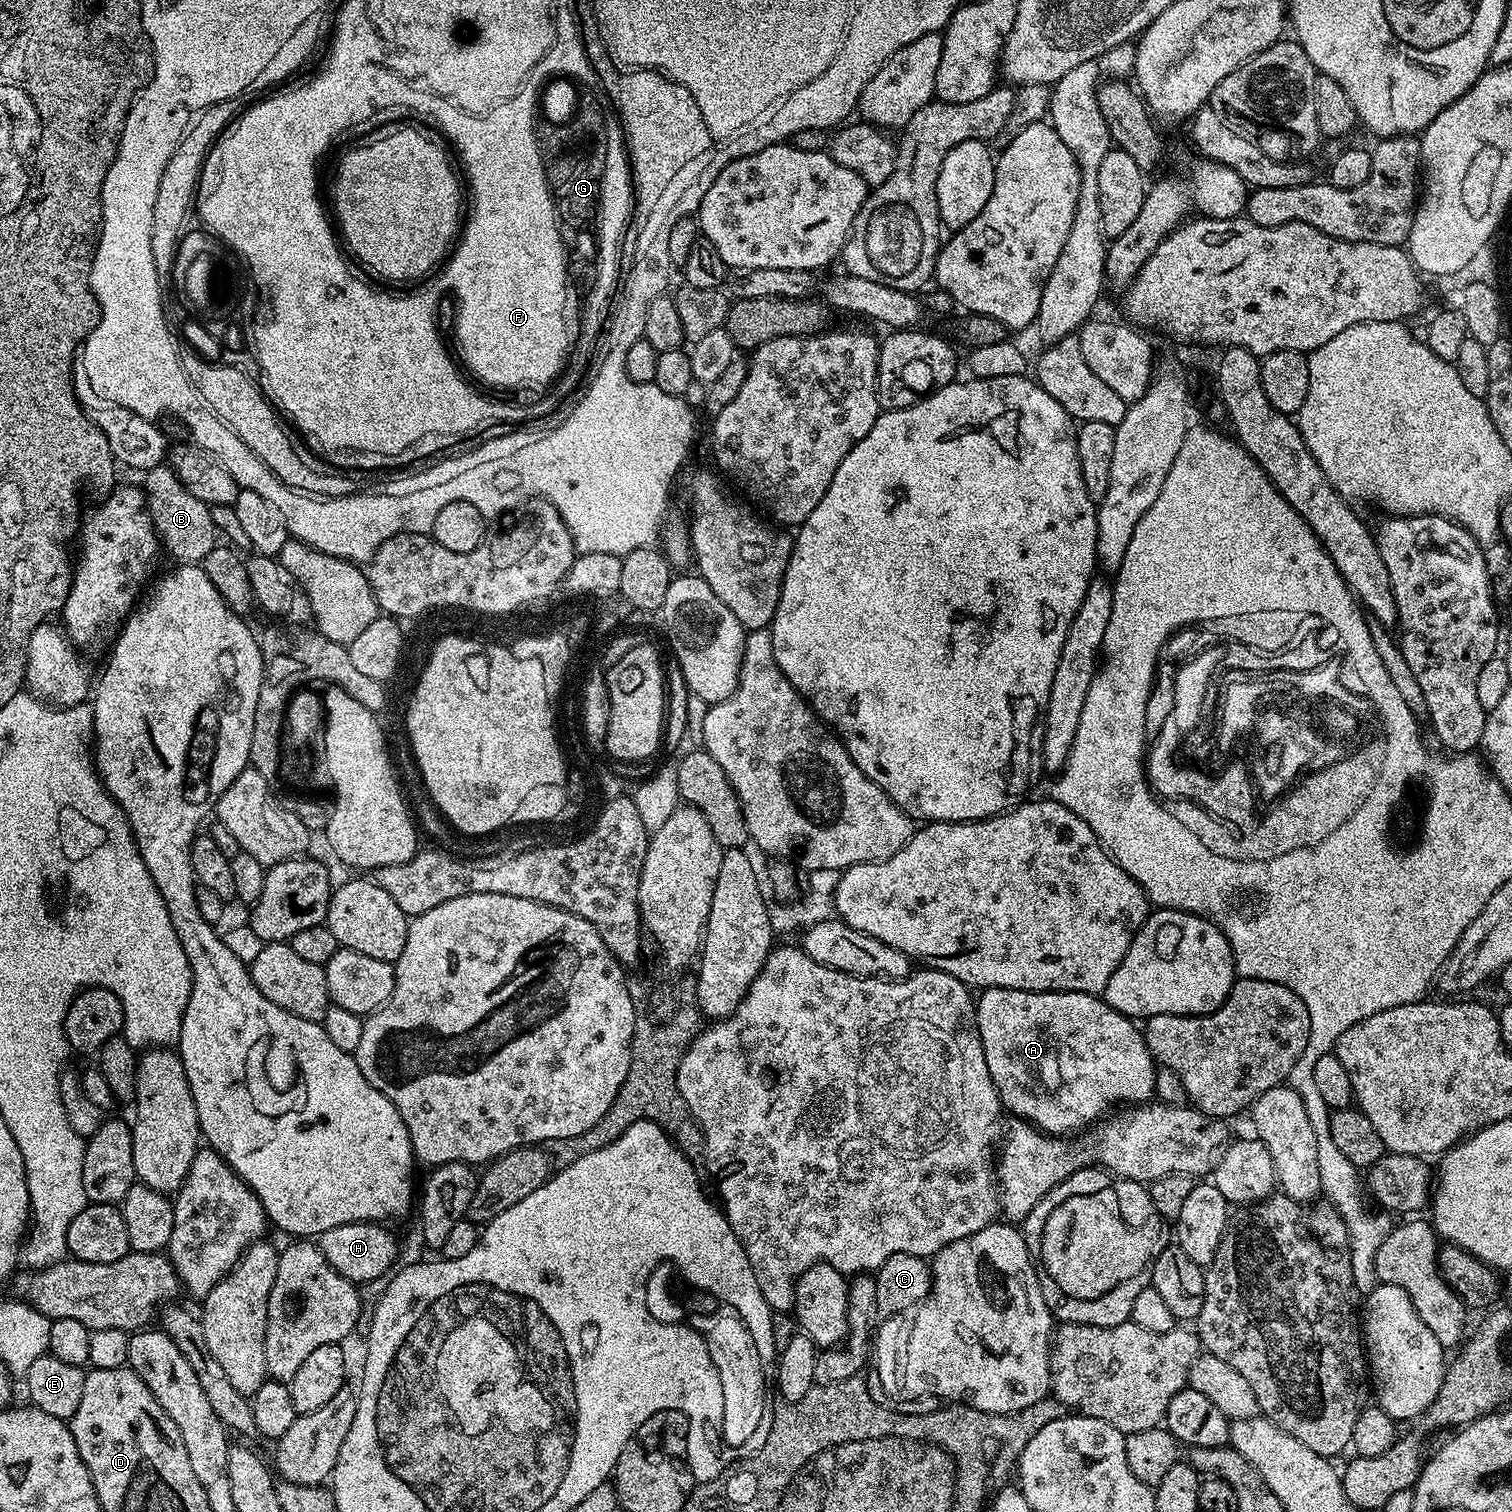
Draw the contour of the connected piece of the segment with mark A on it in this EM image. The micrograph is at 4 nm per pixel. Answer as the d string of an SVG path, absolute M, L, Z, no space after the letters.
M985 988L979 993L975 1006L978 1034L982 1038L982 1050L986 1054L986 1070L990 1070L990 1078L996 1089L1000 1091L1001 1105L1007 1111L1009 1108L1013 1112L1011 1114L1013 1117L1028 1121L1041 1132L1047 1132L1048 1135L1057 1138L1064 1138L1069 1134L1095 1125L1105 1113L1117 1106L1139 1106L1153 1099L1158 1068L1146 1046L1143 1031L1137 1025L1136 1028L1132 1025L1135 1024L1133 1017L1124 1016L1118 1010L1114 1010L1099 995L1091 996L1085 992L1027 992L1026 990L1010 990L1009 988Z

